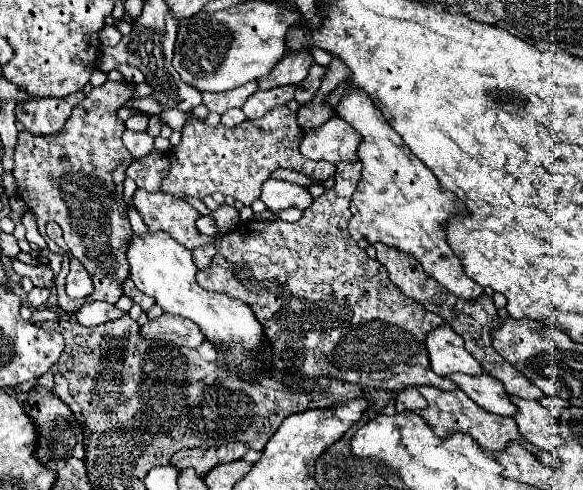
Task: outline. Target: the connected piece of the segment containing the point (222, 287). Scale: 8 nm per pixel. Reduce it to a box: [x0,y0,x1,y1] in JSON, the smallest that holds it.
[134,162,456,392]

